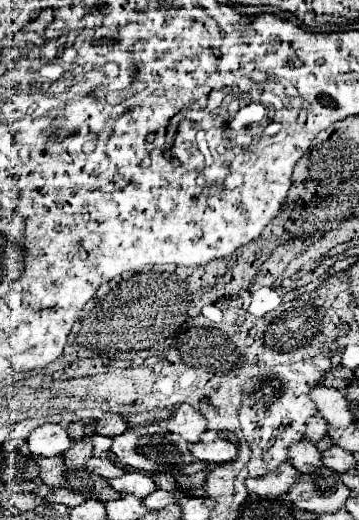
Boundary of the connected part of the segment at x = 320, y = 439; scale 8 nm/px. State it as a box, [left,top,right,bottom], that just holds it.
[303,414,333,450]

